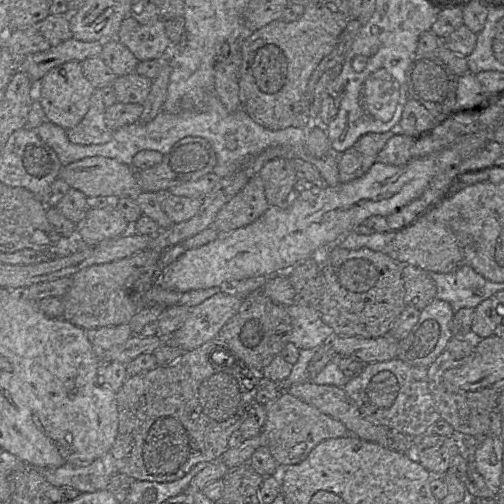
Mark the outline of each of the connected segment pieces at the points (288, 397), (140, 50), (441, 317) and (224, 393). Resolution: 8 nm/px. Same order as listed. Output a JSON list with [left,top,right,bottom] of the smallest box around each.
[[258,391,349,469],[116,16,171,62],[397,299,455,368],[110,339,260,483]]

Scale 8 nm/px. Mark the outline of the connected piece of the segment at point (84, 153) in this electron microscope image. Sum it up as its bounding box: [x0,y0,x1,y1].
[34,91,340,186]

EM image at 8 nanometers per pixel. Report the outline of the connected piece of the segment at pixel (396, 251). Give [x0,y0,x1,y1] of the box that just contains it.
[385,217,463,273]

